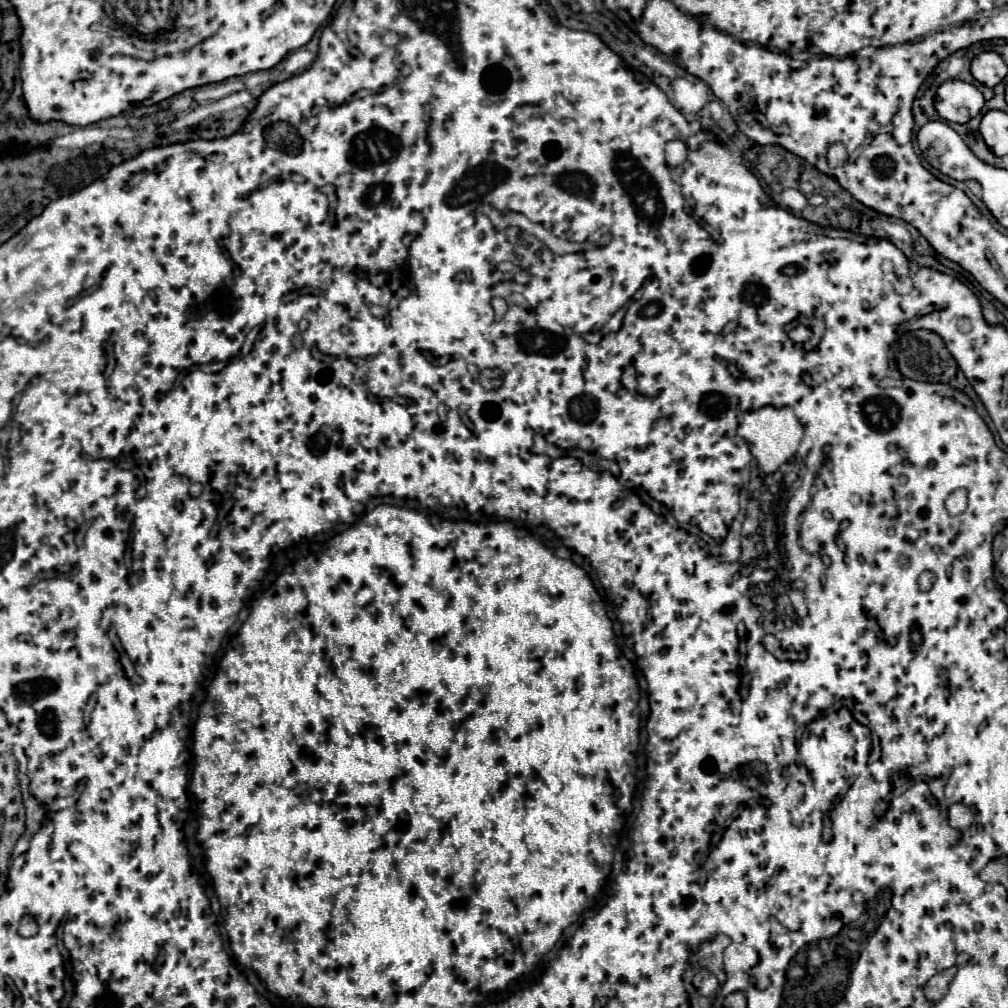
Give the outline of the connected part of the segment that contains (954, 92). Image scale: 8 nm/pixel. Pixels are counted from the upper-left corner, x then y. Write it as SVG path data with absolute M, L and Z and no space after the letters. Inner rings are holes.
M947 80L937 88L935 110L947 122L969 122L983 108L983 94L963 80ZM965 106L965 114L961 108Z

